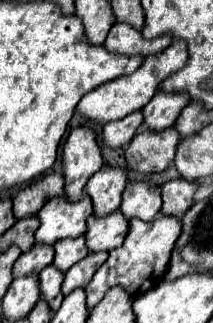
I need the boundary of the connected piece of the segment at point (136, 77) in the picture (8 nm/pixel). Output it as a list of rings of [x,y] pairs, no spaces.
[[[176,39],[170,47],[166,47],[164,51],[156,53],[156,55],[150,55],[144,59],[144,63],[130,75],[122,75],[118,79],[112,79],[96,89],[92,89],[90,93],[86,93],[76,111],[80,115],[84,115],[86,119],[94,121],[94,123],[110,123],[110,121],[116,121],[116,119],[122,119],[138,109],[142,109],[152,97],[154,93],[158,91],[160,83],[170,75],[170,73],[176,73],[178,69],[182,69],[188,61],[188,49],[186,49],[186,41],[184,39]]]

